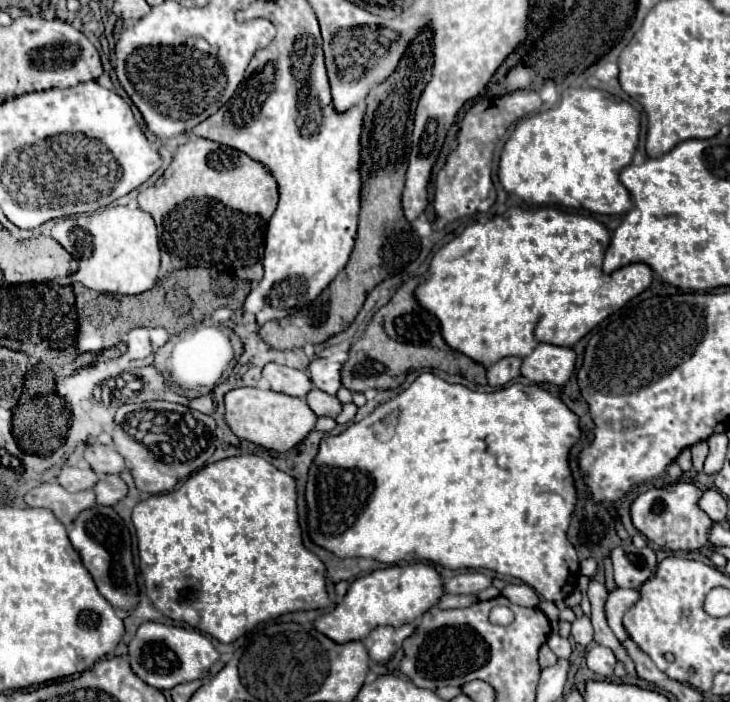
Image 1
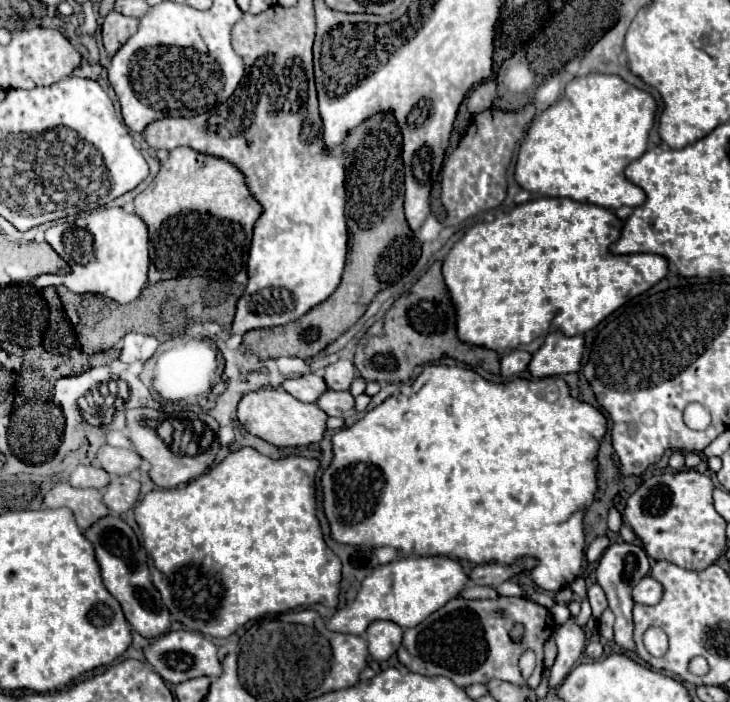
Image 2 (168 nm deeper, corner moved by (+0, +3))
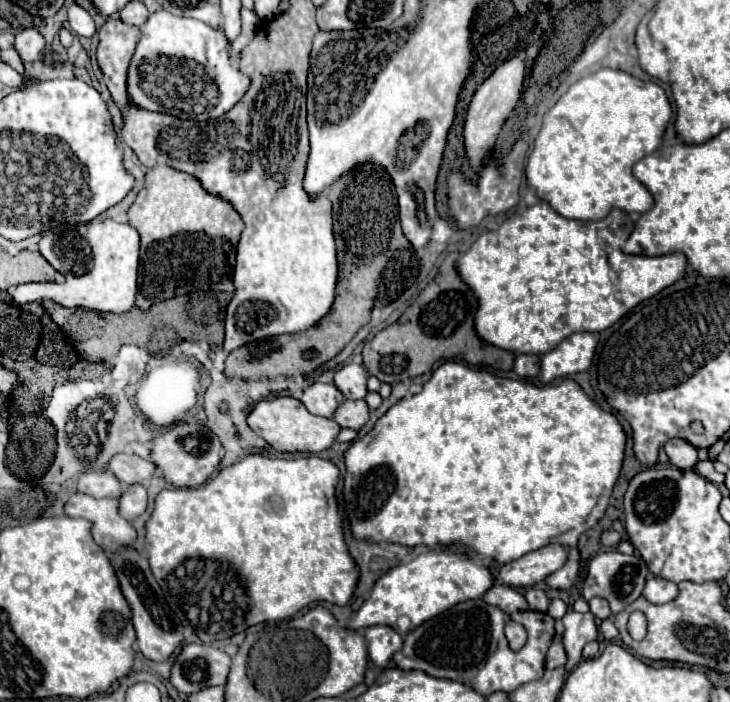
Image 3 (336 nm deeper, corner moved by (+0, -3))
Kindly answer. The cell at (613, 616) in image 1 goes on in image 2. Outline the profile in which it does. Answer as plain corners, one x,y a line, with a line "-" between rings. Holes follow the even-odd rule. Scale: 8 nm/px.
644,576
634,588
632,588
632,600
640,604
656,604
662,596
662,586
652,578

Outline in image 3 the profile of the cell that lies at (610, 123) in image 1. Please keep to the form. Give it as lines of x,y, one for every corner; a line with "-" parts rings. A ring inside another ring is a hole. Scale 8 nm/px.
602,68
602,70
598,70
598,72
590,74
590,76
584,76
584,78
580,78
578,82
574,82
574,84
568,88
568,92
546,112
544,122
542,122
542,128
540,128
540,134
538,134
538,138
536,138
536,142
534,142
534,150
532,150
532,154
530,154
530,158
528,158
528,164
526,164
526,180
528,180
528,184
536,190
538,198
550,202
550,206
552,206
558,214
562,214
564,218
574,218
574,220
600,220
600,218
604,218
612,208
620,208
620,210
624,210
624,212
640,212
640,214
642,214
642,212
648,212
648,210
654,206
652,192
650,192
638,178
634,178
632,166
634,166
638,160
642,160
646,154
652,154
652,152
660,146
662,136
664,136
664,130
666,130
670,118
672,118
670,100
668,100
668,96
666,96
664,88
660,88
656,82
642,82
642,80
638,80
638,78
622,72
622,70

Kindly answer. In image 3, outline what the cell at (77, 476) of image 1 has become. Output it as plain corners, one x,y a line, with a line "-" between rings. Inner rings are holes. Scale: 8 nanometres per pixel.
106,470
106,472
84,472
78,480
78,490
82,494
88,494
92,498
120,498
122,484
118,478

